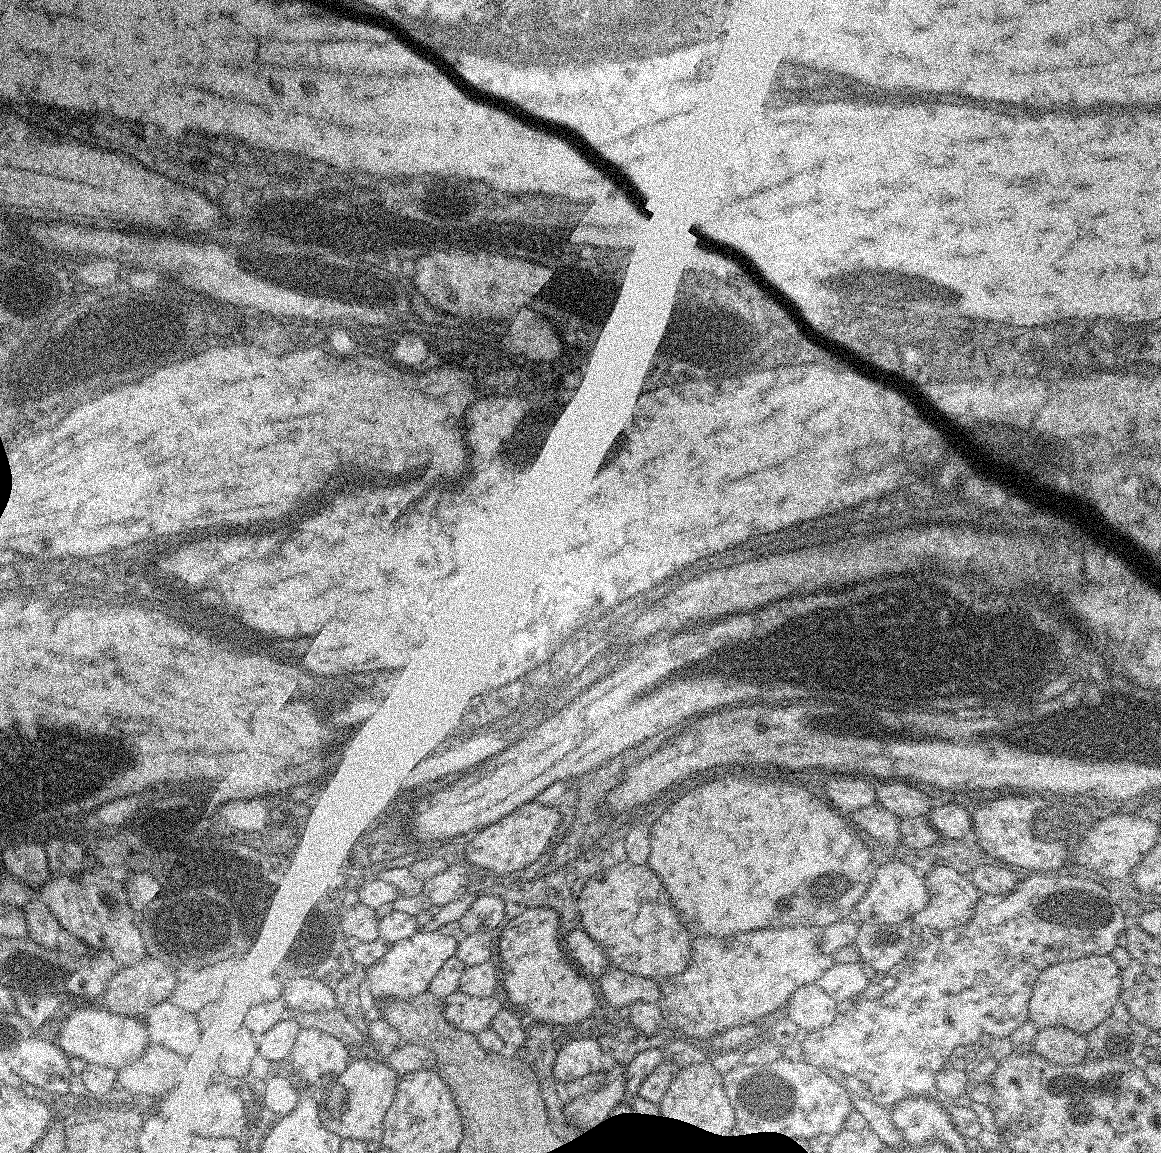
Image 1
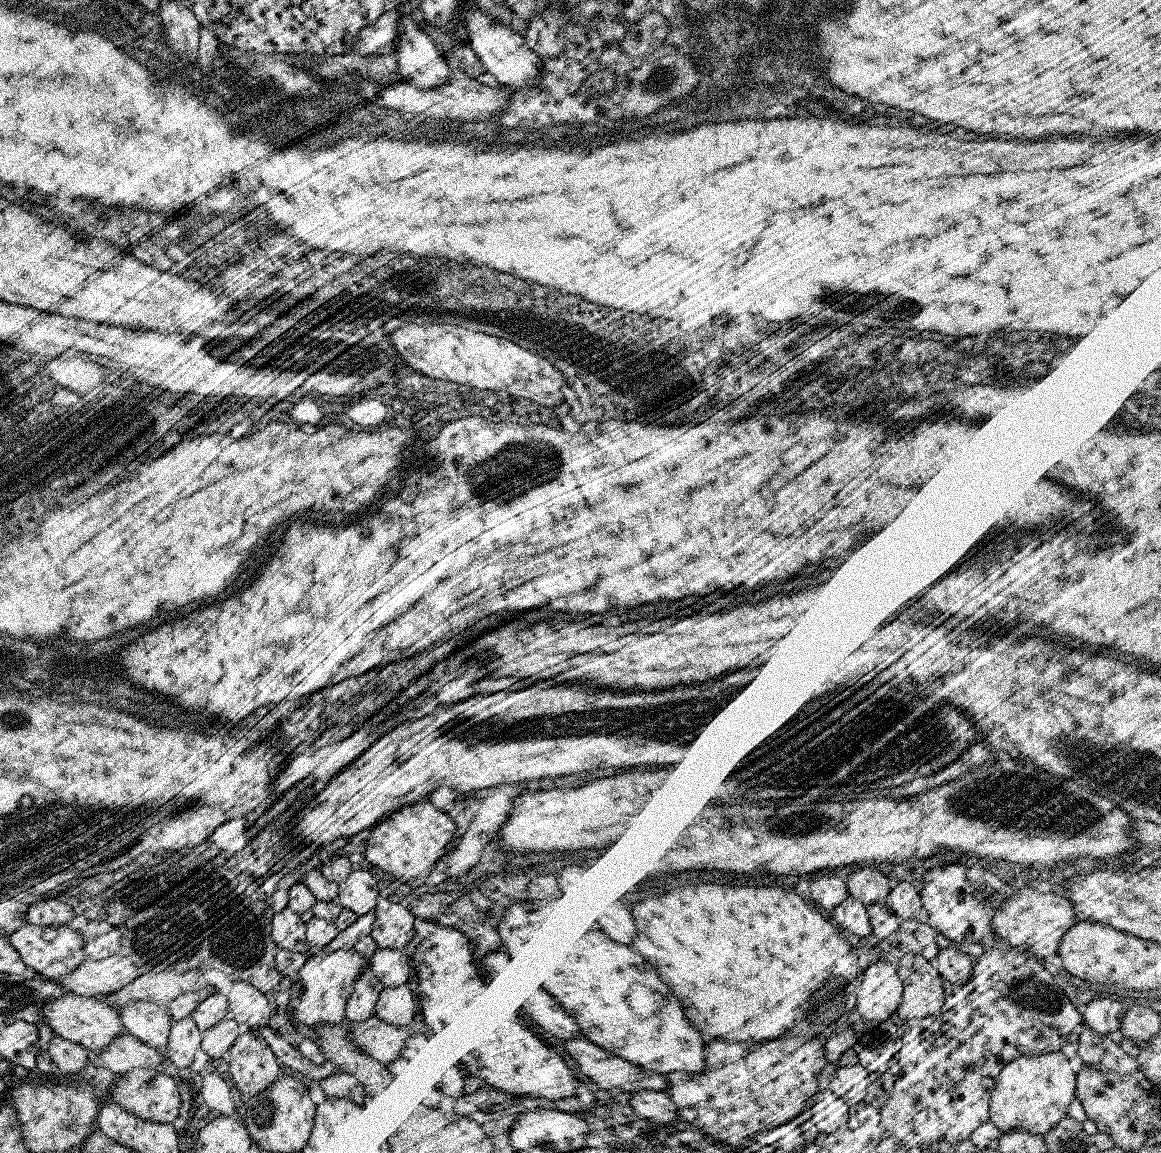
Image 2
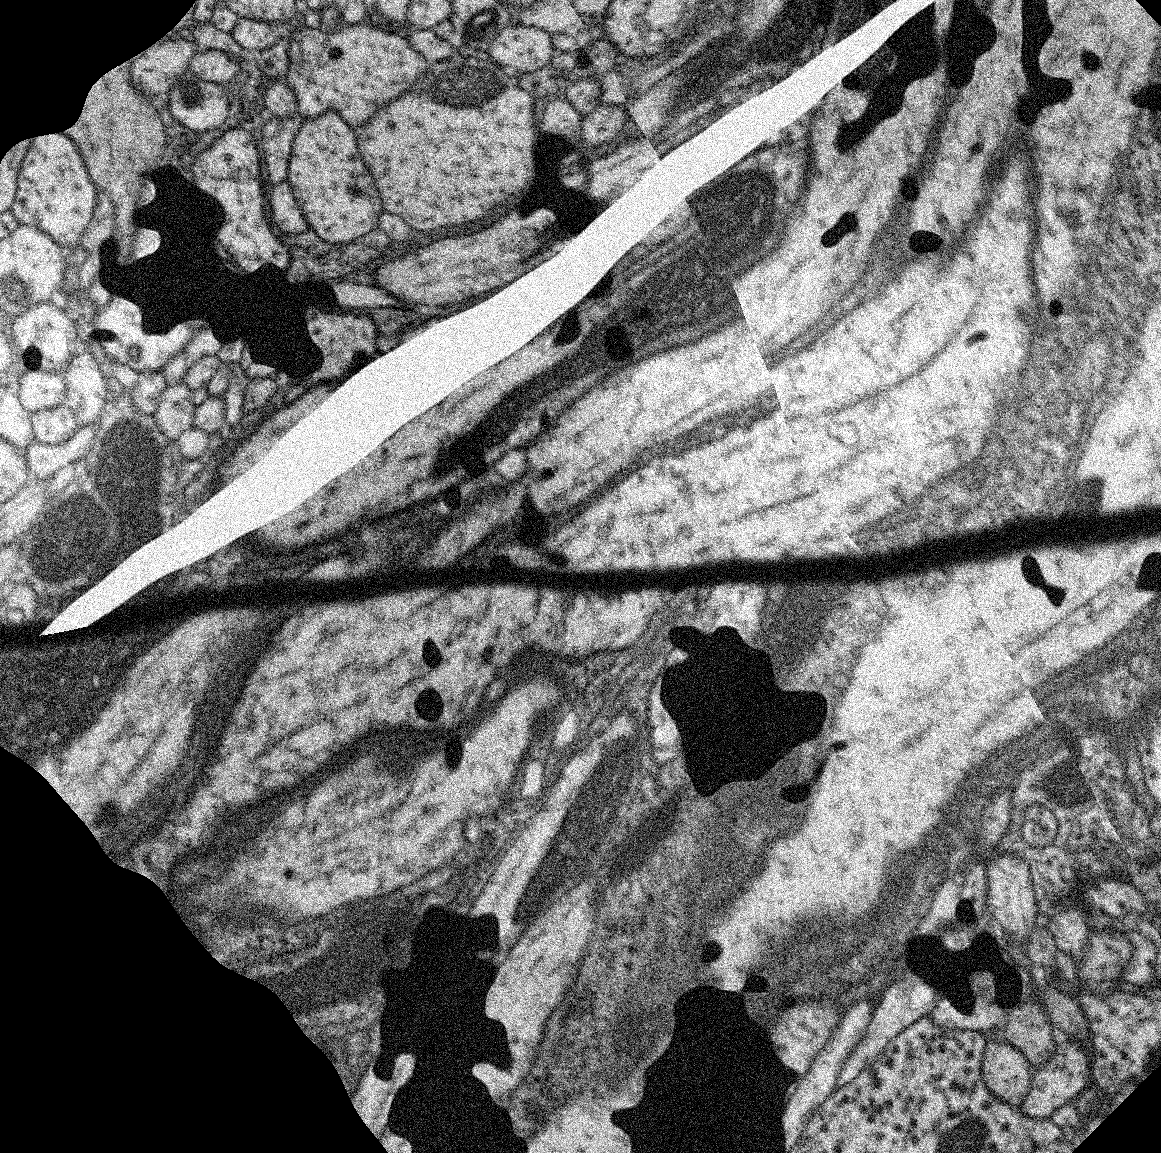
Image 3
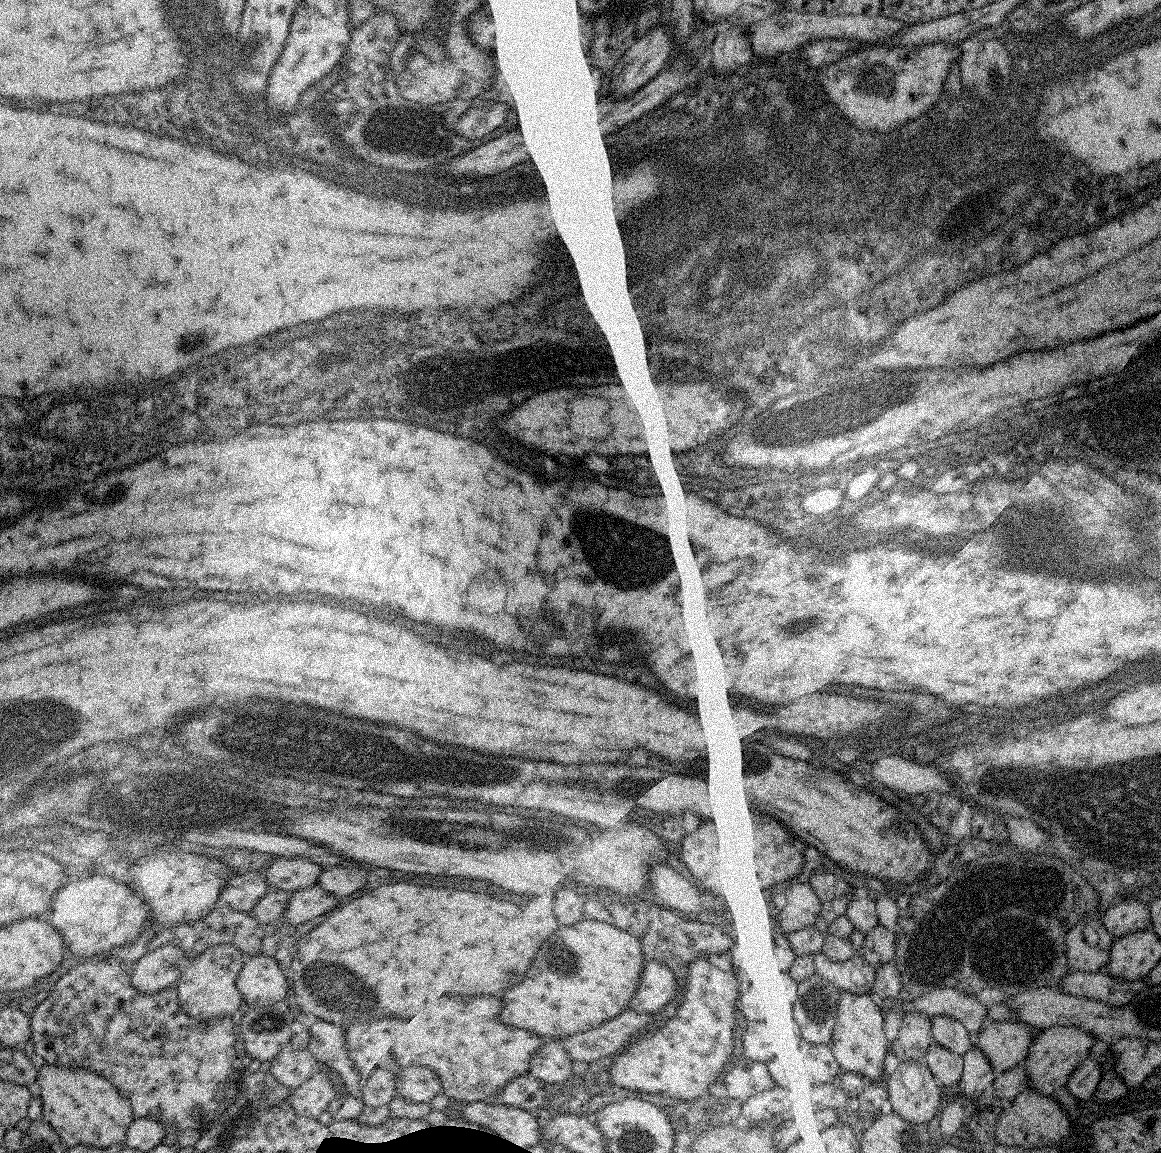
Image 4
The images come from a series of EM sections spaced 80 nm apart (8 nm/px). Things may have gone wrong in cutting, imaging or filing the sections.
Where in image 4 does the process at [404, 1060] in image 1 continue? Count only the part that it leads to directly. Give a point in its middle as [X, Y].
[790, 1131]

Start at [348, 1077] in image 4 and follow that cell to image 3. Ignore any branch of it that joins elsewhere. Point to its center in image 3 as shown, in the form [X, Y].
[431, 47]

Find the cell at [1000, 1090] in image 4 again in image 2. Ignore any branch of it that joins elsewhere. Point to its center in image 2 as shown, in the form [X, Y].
[126, 1052]

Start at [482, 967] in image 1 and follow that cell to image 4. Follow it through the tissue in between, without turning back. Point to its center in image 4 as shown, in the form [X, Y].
[762, 1041]

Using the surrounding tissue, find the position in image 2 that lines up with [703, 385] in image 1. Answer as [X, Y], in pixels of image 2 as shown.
[646, 429]

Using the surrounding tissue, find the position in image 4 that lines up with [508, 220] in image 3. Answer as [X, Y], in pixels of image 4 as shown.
[443, 865]

